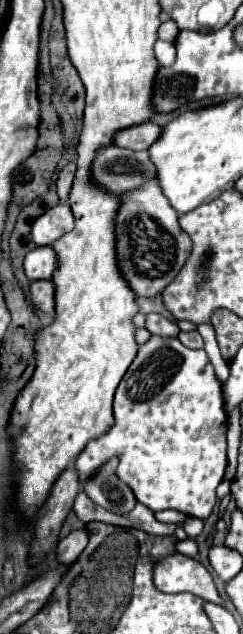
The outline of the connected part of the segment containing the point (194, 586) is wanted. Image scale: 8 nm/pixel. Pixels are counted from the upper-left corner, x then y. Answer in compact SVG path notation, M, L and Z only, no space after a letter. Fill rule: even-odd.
M173 554L163 558L161 562L155 564L153 580L161 592L167 592L167 594L191 592L195 596L201 596L207 602L223 604L223 598L215 588L213 576L195 558L189 558L183 554Z

